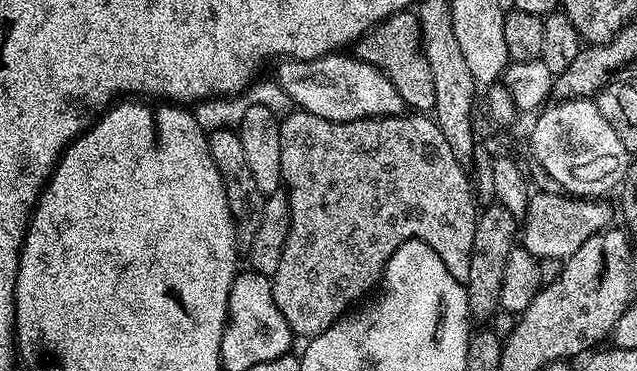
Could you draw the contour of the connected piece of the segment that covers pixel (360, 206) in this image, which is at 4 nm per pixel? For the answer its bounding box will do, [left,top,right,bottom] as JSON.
[271,109,479,341]

